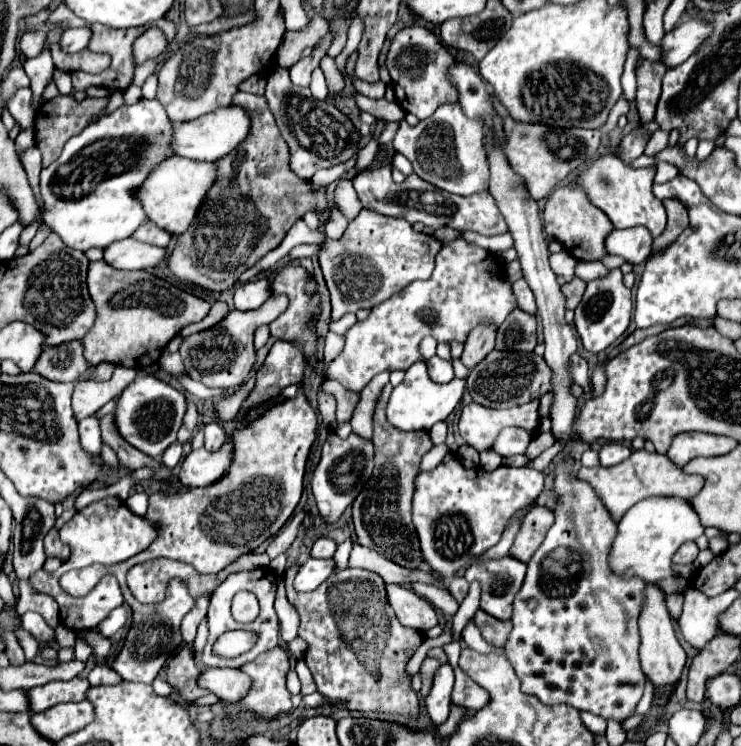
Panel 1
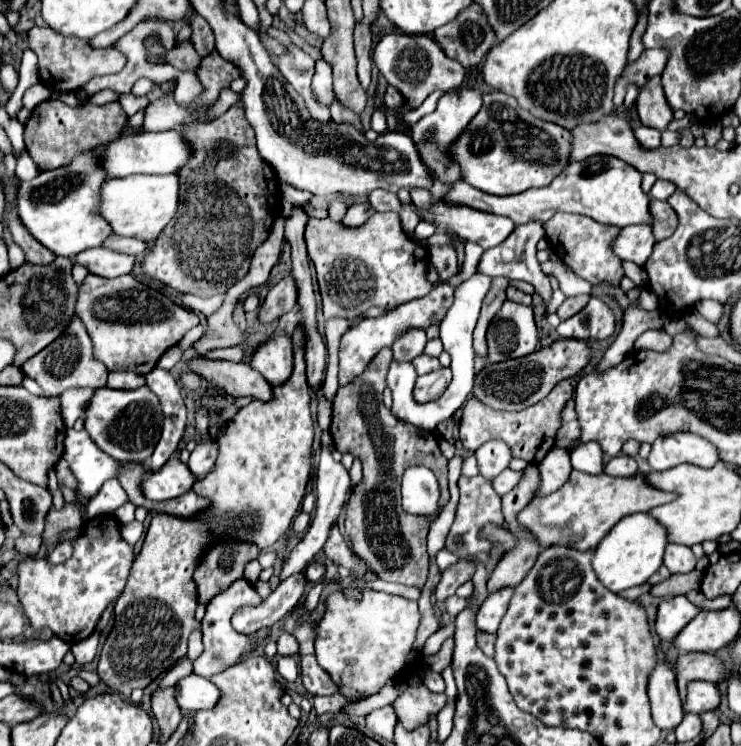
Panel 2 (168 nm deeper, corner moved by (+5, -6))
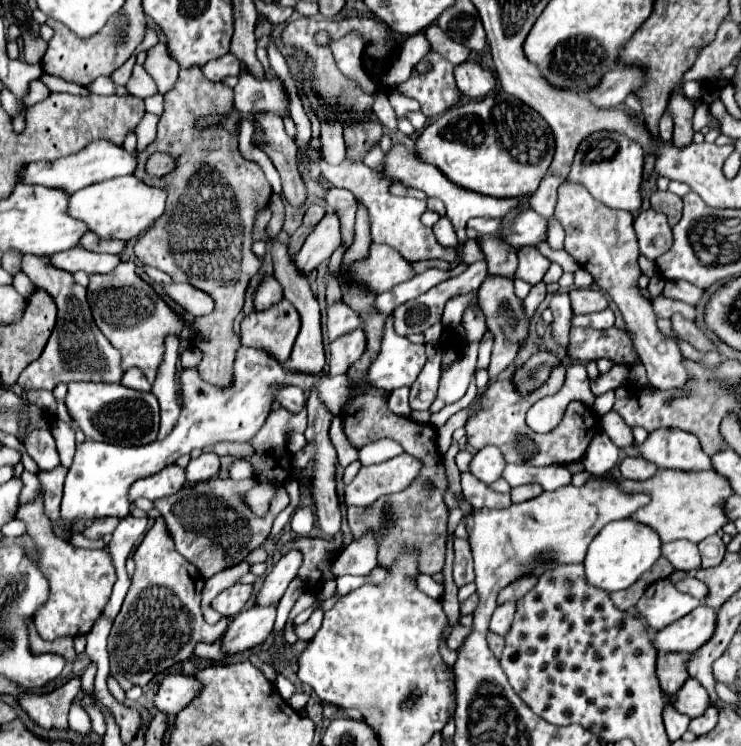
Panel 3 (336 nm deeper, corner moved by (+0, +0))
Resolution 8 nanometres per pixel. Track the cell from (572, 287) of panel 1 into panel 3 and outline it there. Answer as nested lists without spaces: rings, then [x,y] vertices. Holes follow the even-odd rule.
[[[571,288],[571,306],[575,314],[587,314],[587,312],[601,312],[607,308],[607,298],[603,292],[593,288]]]

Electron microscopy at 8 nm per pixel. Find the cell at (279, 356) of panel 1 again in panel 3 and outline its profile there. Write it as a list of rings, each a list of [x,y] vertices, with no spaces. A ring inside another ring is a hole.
[[[283,298],[279,306],[271,306],[263,312],[253,310],[241,320],[241,344],[269,350],[269,354],[285,362],[291,354],[299,328],[299,312]]]

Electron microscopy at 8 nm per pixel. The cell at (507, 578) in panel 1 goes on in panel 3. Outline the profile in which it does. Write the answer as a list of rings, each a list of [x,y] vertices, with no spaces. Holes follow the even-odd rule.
[[[507,602],[505,606],[499,606],[493,612],[493,618],[491,618],[491,626],[489,626],[491,632],[495,632],[499,636],[505,636],[511,630],[513,614],[515,614],[515,604],[513,602]]]

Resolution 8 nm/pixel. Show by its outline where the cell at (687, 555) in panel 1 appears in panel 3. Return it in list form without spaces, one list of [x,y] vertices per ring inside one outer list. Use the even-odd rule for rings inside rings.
[[[669,542],[661,546],[661,556],[671,562],[675,570],[691,572],[701,568],[701,556],[693,542]]]

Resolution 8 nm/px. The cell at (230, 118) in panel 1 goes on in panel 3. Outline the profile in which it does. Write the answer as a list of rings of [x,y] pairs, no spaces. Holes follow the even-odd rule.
[[[93,142],[89,148],[55,160],[55,162],[29,162],[25,170],[19,172],[17,182],[21,184],[31,184],[31,186],[45,186],[45,188],[57,188],[63,190],[67,194],[73,194],[89,184],[113,178],[113,176],[127,176],[135,172],[135,164],[137,164],[137,152],[129,154],[123,150],[123,146],[113,146],[111,142]]]

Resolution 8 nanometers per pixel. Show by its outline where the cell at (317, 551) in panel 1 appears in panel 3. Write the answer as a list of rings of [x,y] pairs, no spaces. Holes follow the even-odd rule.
[[[367,532],[361,536],[357,542],[353,540],[333,562],[333,572],[335,576],[345,576],[345,574],[355,574],[355,576],[365,576],[377,566],[377,550],[379,542],[375,540],[375,532]]]

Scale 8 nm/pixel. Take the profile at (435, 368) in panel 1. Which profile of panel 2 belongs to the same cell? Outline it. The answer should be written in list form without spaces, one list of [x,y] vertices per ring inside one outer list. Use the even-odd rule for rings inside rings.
[[[446,368],[434,370],[430,374],[418,376],[416,380],[416,388],[414,388],[414,396],[420,402],[428,402],[428,400],[436,400],[444,394],[444,390],[450,384],[450,372]]]

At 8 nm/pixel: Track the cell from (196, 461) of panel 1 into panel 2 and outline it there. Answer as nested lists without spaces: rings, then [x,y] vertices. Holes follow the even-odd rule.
[[[172,456],[164,468],[158,472],[152,472],[150,476],[144,478],[142,492],[150,500],[168,500],[168,498],[178,498],[184,492],[192,488],[192,484],[198,480],[198,476],[192,474],[188,464],[180,462],[178,456]]]

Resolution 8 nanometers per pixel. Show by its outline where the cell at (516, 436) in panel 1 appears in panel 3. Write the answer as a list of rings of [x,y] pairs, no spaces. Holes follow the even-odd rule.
[[[487,446],[479,450],[469,464],[469,472],[485,484],[491,484],[497,478],[501,478],[503,468],[505,468],[505,460],[501,458],[501,452],[495,446]]]

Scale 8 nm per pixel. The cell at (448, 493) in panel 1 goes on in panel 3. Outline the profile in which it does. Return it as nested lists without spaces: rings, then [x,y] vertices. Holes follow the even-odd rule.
[[[461,472],[461,488],[463,488],[463,494],[473,508],[483,508],[483,506],[487,506],[487,508],[505,508],[505,506],[511,504],[509,494],[493,492],[487,484],[479,482],[469,472]]]

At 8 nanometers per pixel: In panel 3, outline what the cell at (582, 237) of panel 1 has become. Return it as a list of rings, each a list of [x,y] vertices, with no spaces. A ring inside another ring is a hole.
[[[569,180],[561,182],[557,194],[559,196],[555,216],[561,220],[565,228],[563,248],[595,278],[595,284],[599,284],[619,306],[625,318],[625,328],[631,334],[635,350],[647,370],[649,382],[653,382],[653,386],[659,390],[683,388],[691,376],[683,366],[683,354],[679,350],[679,344],[673,338],[661,334],[661,330],[655,324],[657,318],[651,308],[651,302],[639,294],[637,286],[637,278],[641,274],[637,264],[639,246],[633,230],[631,212],[609,210],[607,206],[601,206],[601,202],[593,200],[593,196],[585,190],[583,184]]]

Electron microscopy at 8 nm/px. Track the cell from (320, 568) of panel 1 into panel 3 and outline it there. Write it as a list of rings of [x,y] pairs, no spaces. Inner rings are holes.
[[[251,606],[245,608],[235,620],[229,622],[223,638],[221,650],[227,656],[247,652],[255,646],[261,646],[273,630],[277,608],[275,606]]]

